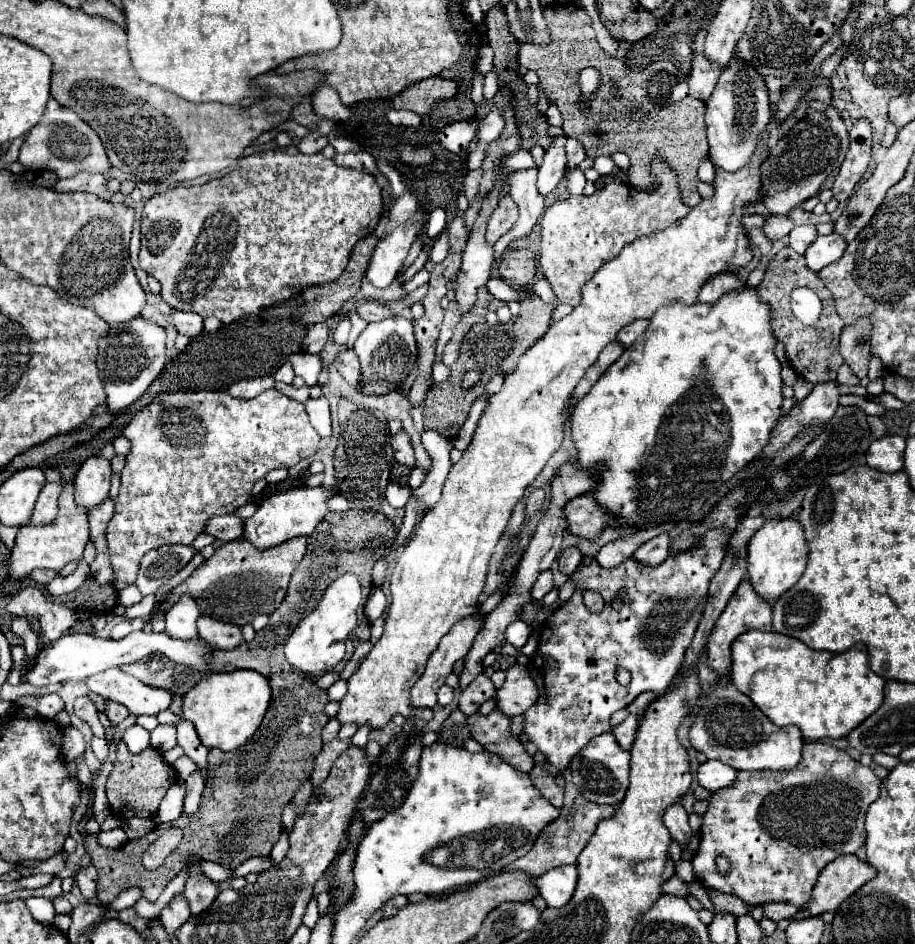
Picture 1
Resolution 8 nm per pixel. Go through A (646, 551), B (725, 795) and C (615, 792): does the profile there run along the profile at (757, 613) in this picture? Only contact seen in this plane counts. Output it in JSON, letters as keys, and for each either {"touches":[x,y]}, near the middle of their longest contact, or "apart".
{"A":"apart","B":"apart","C":"apart"}

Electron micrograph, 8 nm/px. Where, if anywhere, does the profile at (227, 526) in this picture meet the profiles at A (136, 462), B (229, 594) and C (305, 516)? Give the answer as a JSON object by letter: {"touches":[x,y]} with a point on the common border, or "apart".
{"A":{"touches":[215,516]},"B":{"touches":[232,540]},"C":{"touches":[243,528]}}

